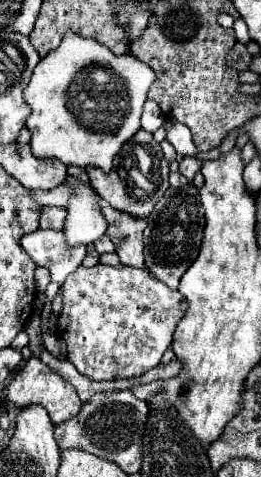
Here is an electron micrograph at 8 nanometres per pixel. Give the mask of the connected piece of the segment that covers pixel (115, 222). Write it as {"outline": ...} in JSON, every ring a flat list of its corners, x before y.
{"outline":[[100,199,102,215,108,221,108,235,112,243,116,245,116,253,124,265,146,269,144,265,144,243,142,243,142,231,146,229,146,219,130,217,128,213,120,213,114,207,108,205,108,201]]}

